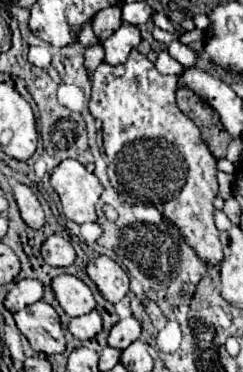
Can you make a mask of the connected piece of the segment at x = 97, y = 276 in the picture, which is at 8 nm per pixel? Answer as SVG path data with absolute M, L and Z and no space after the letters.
M98 256L88 264L86 272L94 280L98 290L104 294L104 298L112 304L120 302L130 290L128 274L110 256Z

